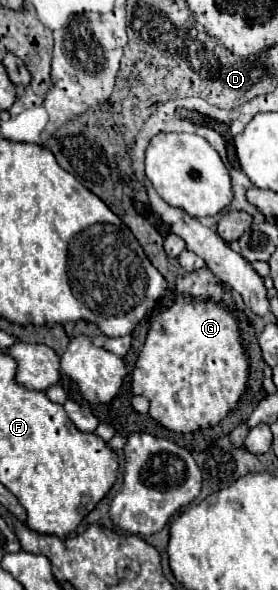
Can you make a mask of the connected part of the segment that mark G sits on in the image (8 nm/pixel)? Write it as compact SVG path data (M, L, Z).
M208 267L180 275L174 291L176 299L172 305L160 307L150 319L146 341L132 373L132 395L146 397L150 401L148 415L168 431L196 433L218 425L230 411L236 409L238 401L246 393L250 363L242 347L238 321L232 315L236 311L236 303L232 295L224 291L222 281Z

